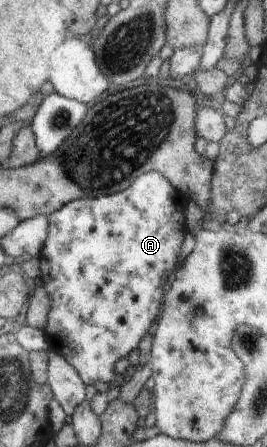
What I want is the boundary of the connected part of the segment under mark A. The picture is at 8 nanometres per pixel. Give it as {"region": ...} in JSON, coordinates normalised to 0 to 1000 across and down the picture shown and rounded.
{"region":[[[562,383],[532,387],[513,396],[506,409],[464,423],[461,427],[378,438],[367,443],[318,443],[300,447],[262,450],[236,465],[217,468],[180,483],[184,512],[180,530],[165,539],[165,553],[142,573],[150,629],[172,647],[172,653],[191,667],[187,694],[180,700],[180,720],[165,732],[169,758],[187,772],[187,781],[232,794],[288,830],[296,843],[315,852],[315,859],[341,861],[356,852],[393,852],[408,857],[408,848],[423,848],[431,839],[431,812],[461,799],[476,799],[536,758],[536,749],[558,740],[573,714],[596,700],[603,687],[603,669],[618,660],[618,635],[633,635],[640,606],[655,602],[663,584],[670,584],[670,566],[678,566],[678,548],[693,535],[693,461],[700,443],[644,414],[644,407],[614,394],[614,389]]]}

